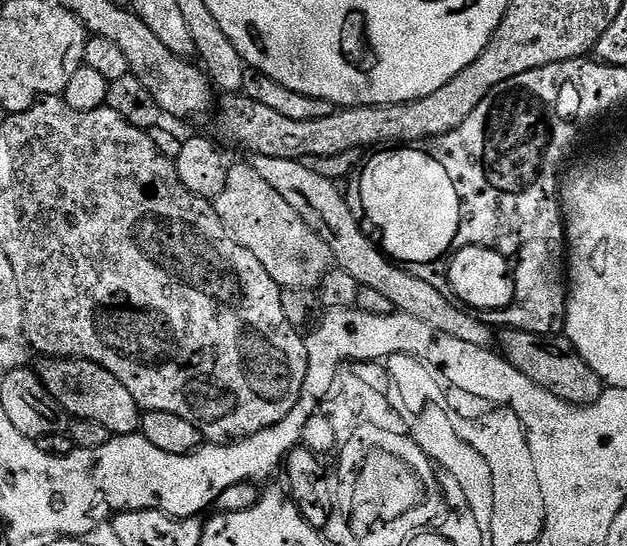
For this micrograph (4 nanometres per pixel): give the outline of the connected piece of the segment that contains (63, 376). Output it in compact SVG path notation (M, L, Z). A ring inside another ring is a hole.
M43 357L38 360L37 374L47 387L47 392L72 420L88 419L100 422L111 431L112 436L133 435L141 427L141 408L139 402L101 365L88 359L64 359L62 357Z

